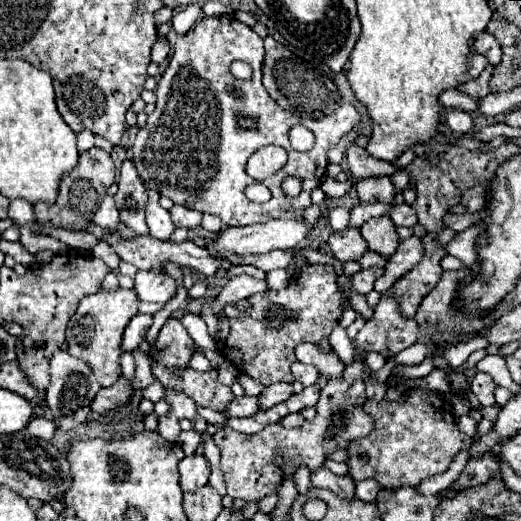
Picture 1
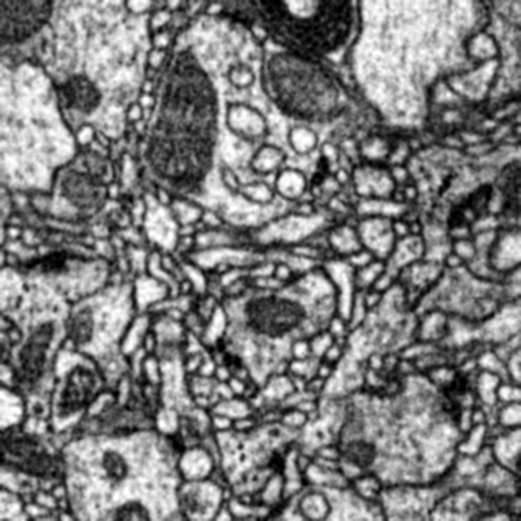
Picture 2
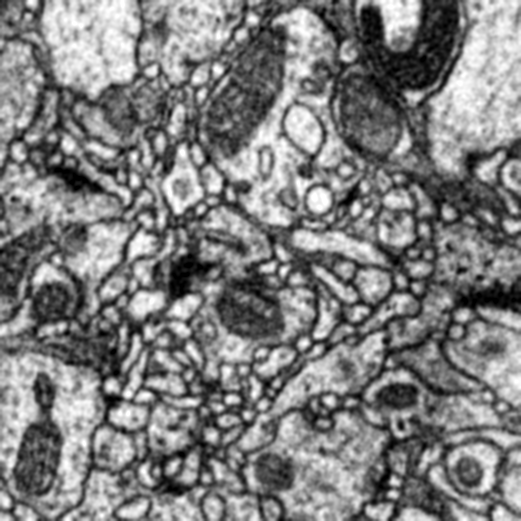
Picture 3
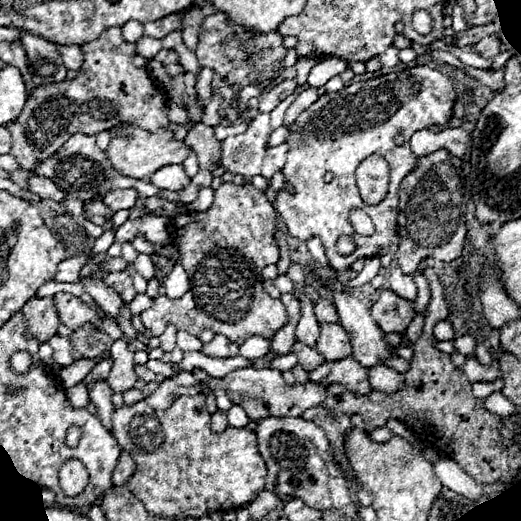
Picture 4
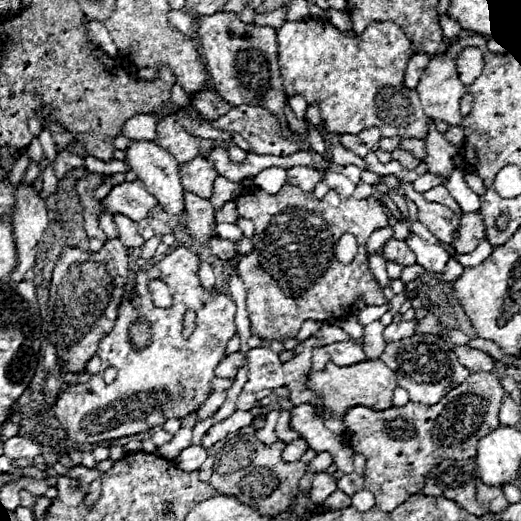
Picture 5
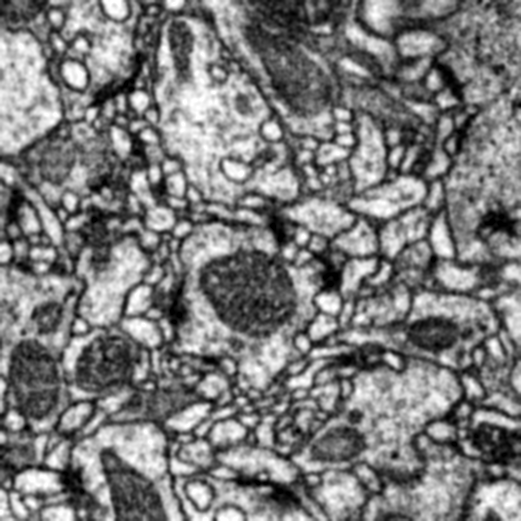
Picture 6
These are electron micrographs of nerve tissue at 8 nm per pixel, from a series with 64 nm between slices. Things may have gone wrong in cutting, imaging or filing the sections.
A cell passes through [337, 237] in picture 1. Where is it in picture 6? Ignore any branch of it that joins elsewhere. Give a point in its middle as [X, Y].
[319, 215]

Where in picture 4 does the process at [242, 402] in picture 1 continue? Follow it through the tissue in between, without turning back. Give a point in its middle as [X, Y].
[109, 301]

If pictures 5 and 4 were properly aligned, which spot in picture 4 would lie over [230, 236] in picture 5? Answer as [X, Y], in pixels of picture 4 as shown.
[293, 281]

